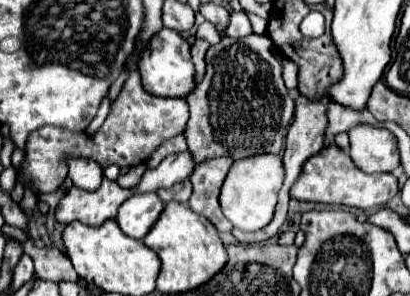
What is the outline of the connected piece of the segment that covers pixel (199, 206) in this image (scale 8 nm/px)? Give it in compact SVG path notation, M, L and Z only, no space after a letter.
M220 158L220 160L206 160L200 164L200 168L194 168L190 174L190 182L194 186L194 192L188 200L188 206L206 216L218 232L230 232L232 224L222 216L220 204L218 204L218 194L222 188L222 182L228 174L228 168L232 166L232 160Z

